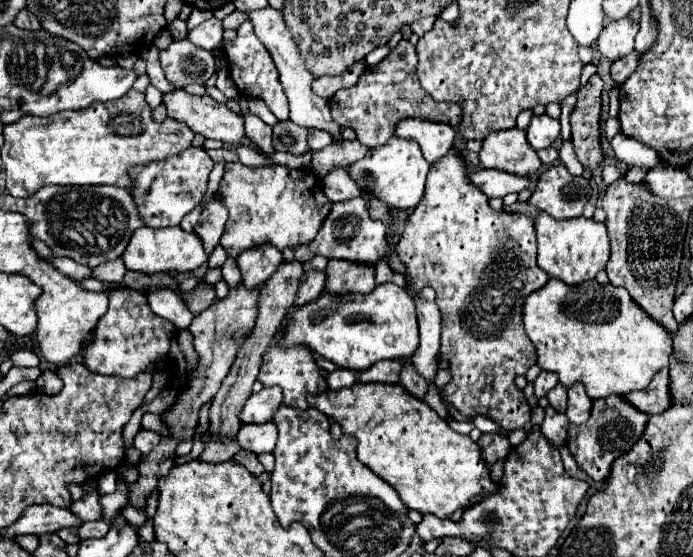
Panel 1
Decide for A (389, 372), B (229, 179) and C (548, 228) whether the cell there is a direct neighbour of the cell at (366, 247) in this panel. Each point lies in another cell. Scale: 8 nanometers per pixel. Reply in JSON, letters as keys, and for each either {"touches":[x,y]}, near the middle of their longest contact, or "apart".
{"A":"apart","B":{"touches":[317,231]},"C":"apart"}

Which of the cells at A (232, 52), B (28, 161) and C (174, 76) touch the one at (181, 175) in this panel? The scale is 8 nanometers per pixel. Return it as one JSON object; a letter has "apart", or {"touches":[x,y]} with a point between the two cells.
{"A":"apart","B":{"touches":[153,161]},"C":"apart"}

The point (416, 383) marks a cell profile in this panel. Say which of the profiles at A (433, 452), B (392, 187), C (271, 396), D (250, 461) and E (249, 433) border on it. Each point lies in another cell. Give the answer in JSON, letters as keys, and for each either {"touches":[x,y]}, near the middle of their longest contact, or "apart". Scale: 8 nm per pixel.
{"A":{"touches":[410,392]},"B":"apart","C":"apart","D":"apart","E":"apart"}

